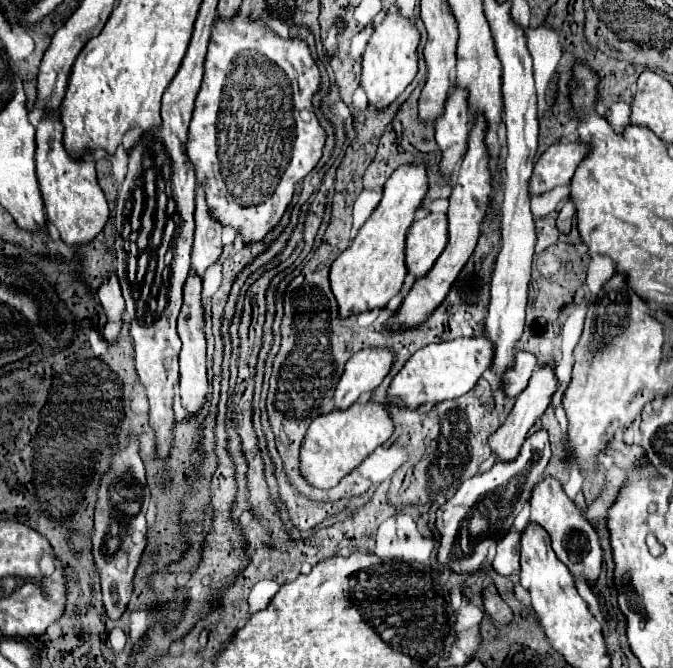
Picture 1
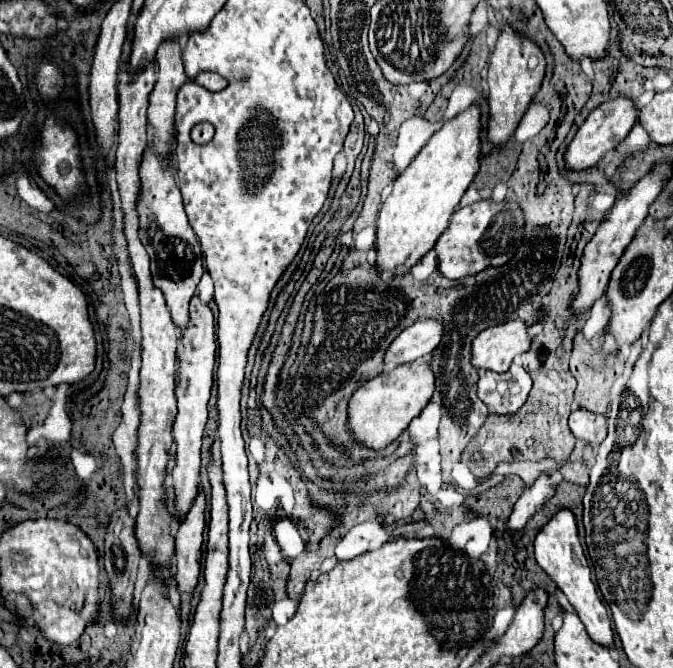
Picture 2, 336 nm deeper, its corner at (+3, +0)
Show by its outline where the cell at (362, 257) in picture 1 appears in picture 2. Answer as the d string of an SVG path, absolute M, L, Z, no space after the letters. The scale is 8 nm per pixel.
M469 106L465 112L447 120L393 182L393 192L385 198L377 220L379 272L407 274L449 226L453 210L479 170L479 116L479 108Z

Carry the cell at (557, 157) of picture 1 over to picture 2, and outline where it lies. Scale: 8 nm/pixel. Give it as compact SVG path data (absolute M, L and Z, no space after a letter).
M617 98L617 100L603 102L601 106L597 106L585 118L585 122L579 126L575 138L571 140L571 144L565 150L567 170L569 172L579 172L579 170L587 170L587 168L595 166L605 152L615 150L615 146L627 136L627 132L631 130L635 118L637 118L637 108L635 108L633 100L629 100L629 98Z

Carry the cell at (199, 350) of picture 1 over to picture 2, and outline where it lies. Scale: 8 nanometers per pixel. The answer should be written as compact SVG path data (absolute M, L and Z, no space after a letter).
M199 486L199 494L191 504L189 512L181 520L175 534L175 580L179 592L191 594L197 586L201 572L201 546L203 546L203 530L205 530L205 494L203 486Z

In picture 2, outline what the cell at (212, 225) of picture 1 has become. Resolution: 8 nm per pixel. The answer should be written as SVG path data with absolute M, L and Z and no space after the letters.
M195 294L189 302L191 320L185 330L185 334L179 340L177 356L181 360L179 366L179 386L175 388L177 394L177 418L173 424L173 438L175 438L175 468L173 468L173 486L175 486L175 506L177 514L183 518L195 500L195 490L199 486L199 464L201 464L201 436L207 422L207 402L211 398L213 388L213 368L215 368L215 354L217 354L217 338L215 338L215 320L213 310L201 302L201 298Z

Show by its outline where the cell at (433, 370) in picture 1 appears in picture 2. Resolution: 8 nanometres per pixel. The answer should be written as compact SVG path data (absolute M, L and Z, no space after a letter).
M503 322L479 332L471 344L471 366L493 372L507 372L513 358L523 354L531 342L527 324Z

